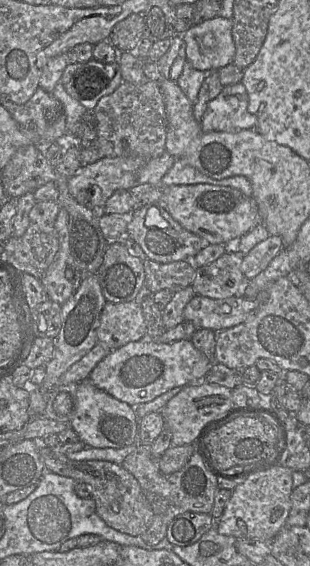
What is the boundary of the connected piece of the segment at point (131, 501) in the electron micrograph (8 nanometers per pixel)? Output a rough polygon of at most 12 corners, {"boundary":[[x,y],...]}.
{"boundary":[[34,439],[47,471],[88,486],[110,527],[141,536],[153,511],[121,465],[74,461]]}

